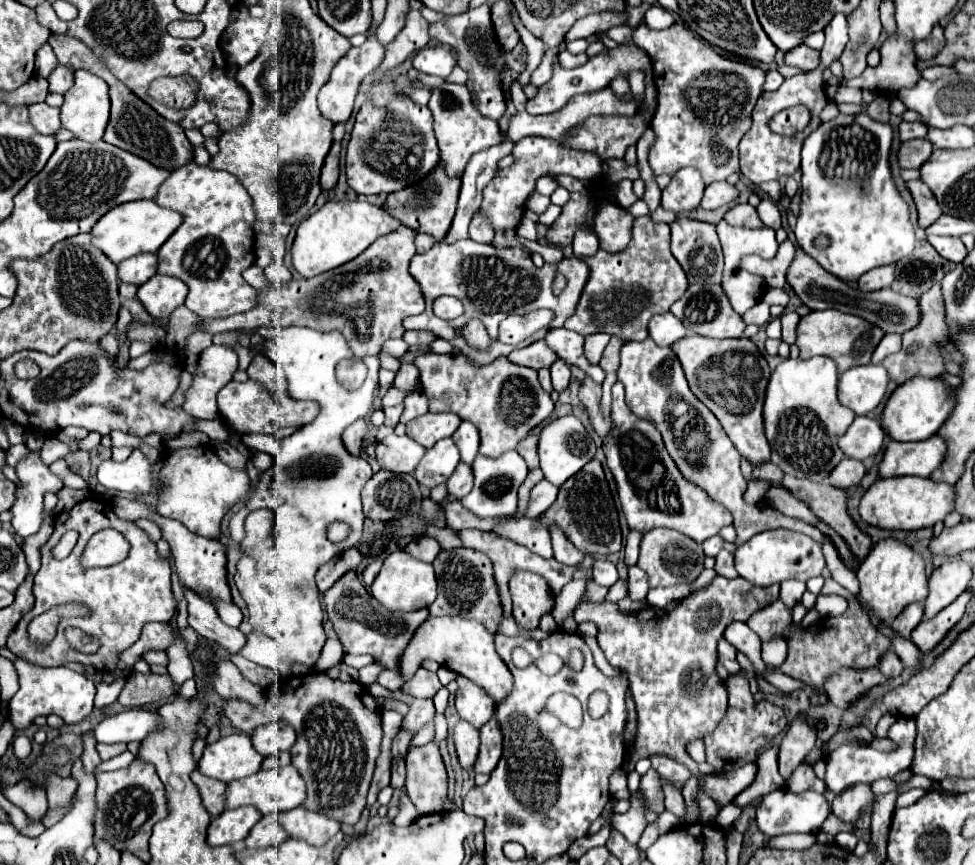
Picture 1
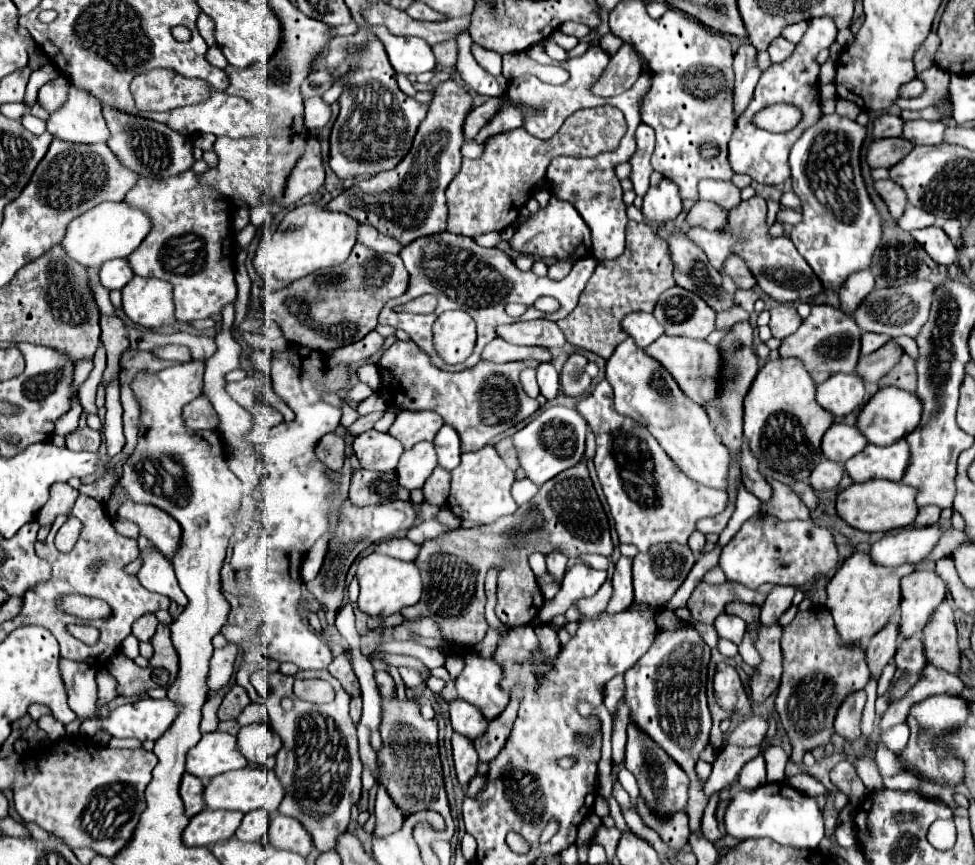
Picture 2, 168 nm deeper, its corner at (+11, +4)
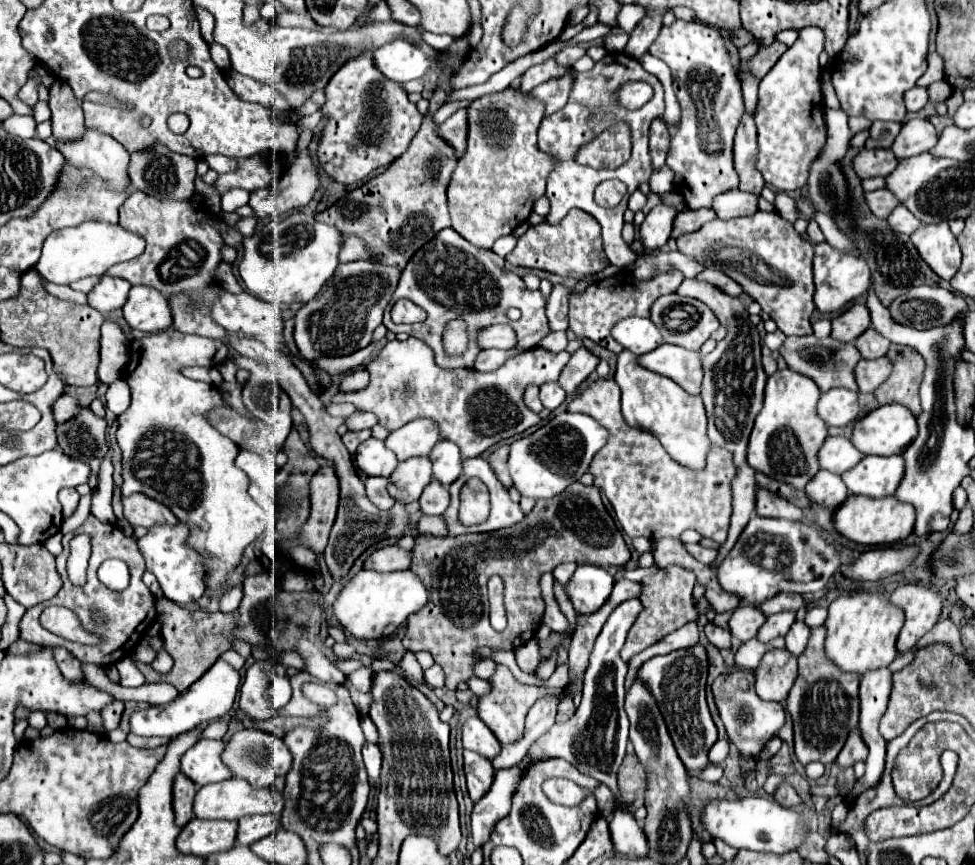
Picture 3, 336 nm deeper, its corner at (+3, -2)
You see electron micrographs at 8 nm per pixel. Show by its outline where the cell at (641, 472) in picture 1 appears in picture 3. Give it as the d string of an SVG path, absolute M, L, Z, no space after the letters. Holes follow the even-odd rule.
M601 379L591 387L587 387L581 395L577 395L567 405L567 411L587 413L609 431L609 443L605 443L605 447L593 457L593 463L589 469L591 473L595 473L595 487L605 491L623 531L631 539L645 537L655 543L659 539L669 537L681 543L681 533L687 529L695 529L703 537L709 537L717 543L723 543L727 539L729 517L731 517L731 479L735 477L733 455L729 455L729 451L721 447L713 447L713 451L707 457L707 467L703 471L691 471L687 467L681 467L669 457L669 453L663 449L663 445L653 433L647 433L643 429L637 429L625 423L619 409L619 387L613 379Z

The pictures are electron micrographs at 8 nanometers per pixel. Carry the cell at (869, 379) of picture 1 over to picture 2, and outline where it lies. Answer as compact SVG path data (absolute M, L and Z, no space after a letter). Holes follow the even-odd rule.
M837 373L827 381L823 381L821 385L817 385L815 399L831 415L843 417L863 403L863 395L865 387L861 377L857 377L855 373L851 375Z

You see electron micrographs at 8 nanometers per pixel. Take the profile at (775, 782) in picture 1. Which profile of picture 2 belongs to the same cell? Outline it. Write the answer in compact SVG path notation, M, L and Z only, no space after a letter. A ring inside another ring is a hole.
M717 793L711 795L709 805L707 805L707 809L705 809L705 815L703 815L703 837L709 839L711 843L717 843L717 841L723 839L721 831L717 829L717 821L715 821L715 817L713 817L713 815L715 815L717 801L719 801L719 795L717 795Z

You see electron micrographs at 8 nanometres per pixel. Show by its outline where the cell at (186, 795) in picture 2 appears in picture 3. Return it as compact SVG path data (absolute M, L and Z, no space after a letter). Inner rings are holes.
M177 775L173 781L173 809L175 809L175 821L179 827L185 827L195 815L193 815L193 799L197 793L197 785L185 777Z

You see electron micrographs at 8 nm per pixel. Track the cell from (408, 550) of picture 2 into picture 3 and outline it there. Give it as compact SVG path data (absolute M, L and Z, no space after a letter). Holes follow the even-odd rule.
M389 545L383 549L377 549L373 555L367 557L365 569L375 569L375 571L401 571L411 567L411 555L409 551L401 549L399 545Z

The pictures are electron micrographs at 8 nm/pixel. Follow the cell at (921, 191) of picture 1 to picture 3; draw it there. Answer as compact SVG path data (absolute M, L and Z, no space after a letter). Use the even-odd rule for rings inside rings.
M877 189L873 193L865 193L865 199L873 215L877 215L879 219L885 219L885 215L889 215L889 211L893 211L893 207L899 205L897 197L889 189Z

